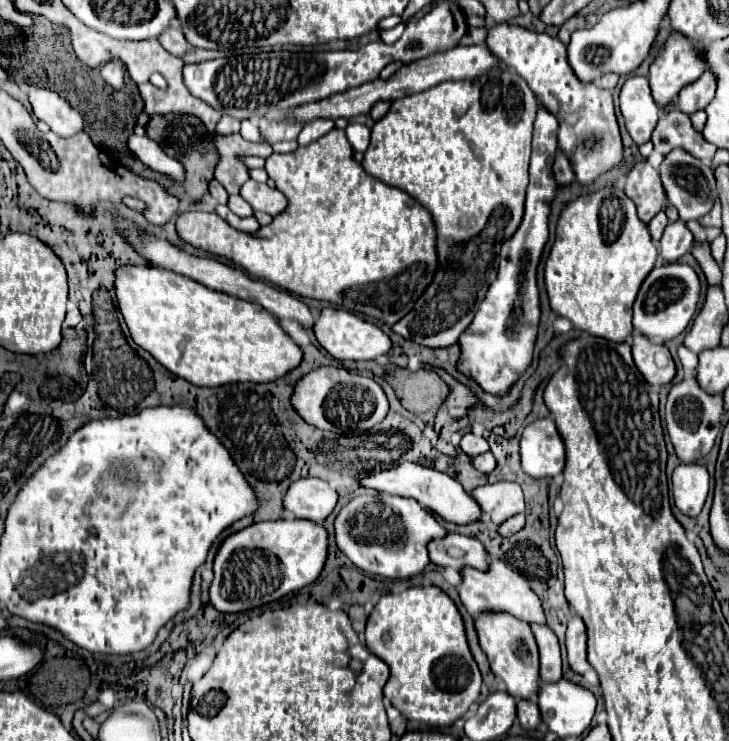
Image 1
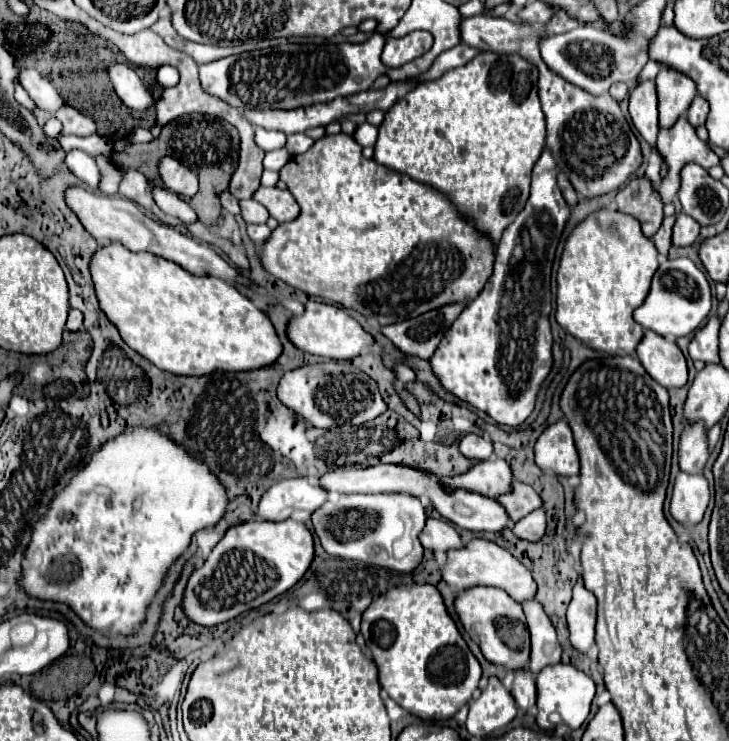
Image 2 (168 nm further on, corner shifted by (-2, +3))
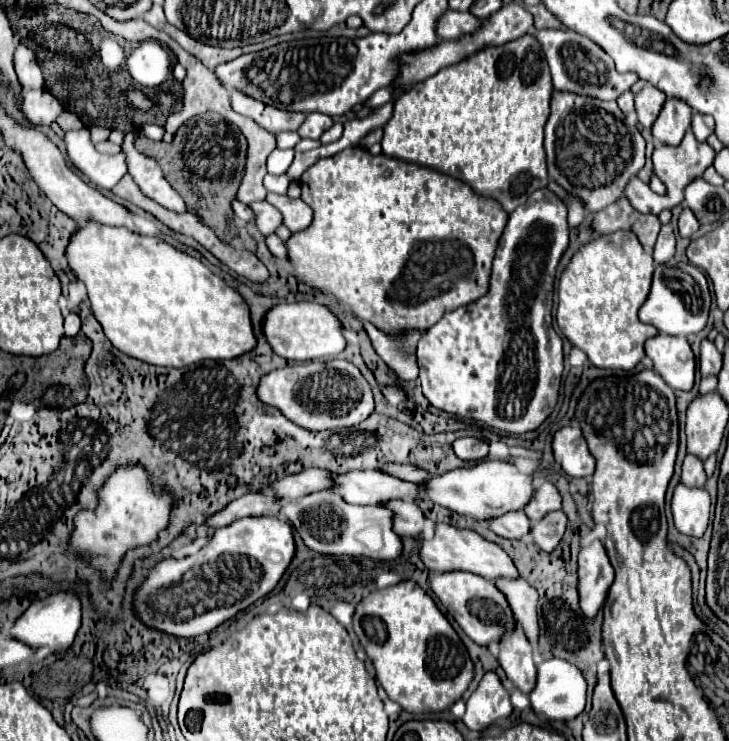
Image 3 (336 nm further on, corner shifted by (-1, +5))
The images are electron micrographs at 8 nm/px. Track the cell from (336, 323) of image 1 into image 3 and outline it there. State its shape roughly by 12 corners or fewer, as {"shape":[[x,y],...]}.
{"shape":[[320,303],[272,307],[264,335],[292,361],[346,349],[342,321]]}

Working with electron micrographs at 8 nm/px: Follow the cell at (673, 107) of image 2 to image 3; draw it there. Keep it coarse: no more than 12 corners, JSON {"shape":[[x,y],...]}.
{"shape":[[668,97],[652,135],[678,145],[692,119],[690,105]]}

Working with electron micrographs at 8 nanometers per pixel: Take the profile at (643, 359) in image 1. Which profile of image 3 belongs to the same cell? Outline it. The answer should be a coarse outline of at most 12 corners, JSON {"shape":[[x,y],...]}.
{"shape":[[658,333],[644,349],[672,389],[692,389],[696,363],[686,337]]}

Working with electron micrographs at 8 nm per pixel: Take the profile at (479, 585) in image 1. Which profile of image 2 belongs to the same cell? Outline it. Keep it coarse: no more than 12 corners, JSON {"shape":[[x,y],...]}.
{"shape":[[487,539],[447,551],[441,567],[457,593],[473,585],[535,597],[529,569]]}

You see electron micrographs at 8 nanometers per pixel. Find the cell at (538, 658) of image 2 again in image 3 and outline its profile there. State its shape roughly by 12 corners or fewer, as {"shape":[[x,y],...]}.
{"shape":[[498,579],[526,639],[536,645],[538,591],[528,581]]}

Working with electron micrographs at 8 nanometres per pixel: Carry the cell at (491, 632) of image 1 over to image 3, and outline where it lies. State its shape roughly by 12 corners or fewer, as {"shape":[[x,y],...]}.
{"shape":[[466,571],[430,587],[478,645],[516,629],[504,593]]}

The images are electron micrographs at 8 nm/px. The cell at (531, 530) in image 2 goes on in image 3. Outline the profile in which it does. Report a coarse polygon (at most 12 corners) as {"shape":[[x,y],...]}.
{"shape":[[554,511],[534,521],[530,535],[550,553],[566,529],[566,515]]}

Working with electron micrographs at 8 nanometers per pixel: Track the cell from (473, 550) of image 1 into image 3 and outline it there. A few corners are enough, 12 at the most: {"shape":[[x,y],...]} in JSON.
{"shape":[[388,501],[394,531],[418,537],[426,515],[414,501]]}

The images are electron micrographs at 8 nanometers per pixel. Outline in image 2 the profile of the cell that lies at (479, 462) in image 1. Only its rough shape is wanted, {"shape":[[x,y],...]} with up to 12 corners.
{"shape":[[503,459],[473,463],[441,477],[443,491],[475,491],[497,499],[511,493],[513,471]]}

